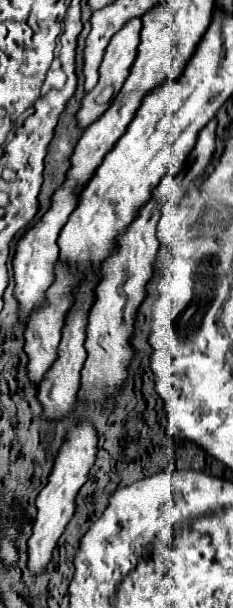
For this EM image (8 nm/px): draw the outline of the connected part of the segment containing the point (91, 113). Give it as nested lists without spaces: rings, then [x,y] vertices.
[[[131,19],[107,45],[105,49],[105,55],[103,55],[103,61],[99,65],[99,81],[97,85],[85,93],[85,97],[81,99],[81,109],[77,111],[77,125],[79,129],[87,129],[93,121],[97,121],[111,105],[111,99],[121,91],[127,75],[129,75],[129,69],[135,61],[135,55],[137,55],[137,43],[139,43],[139,31],[141,31],[141,19]]]

